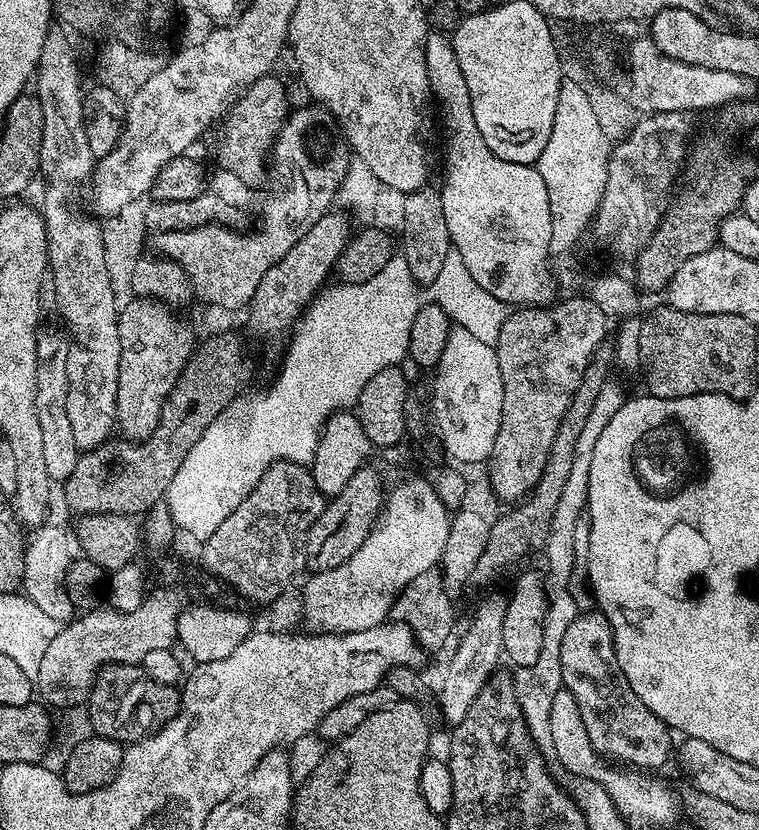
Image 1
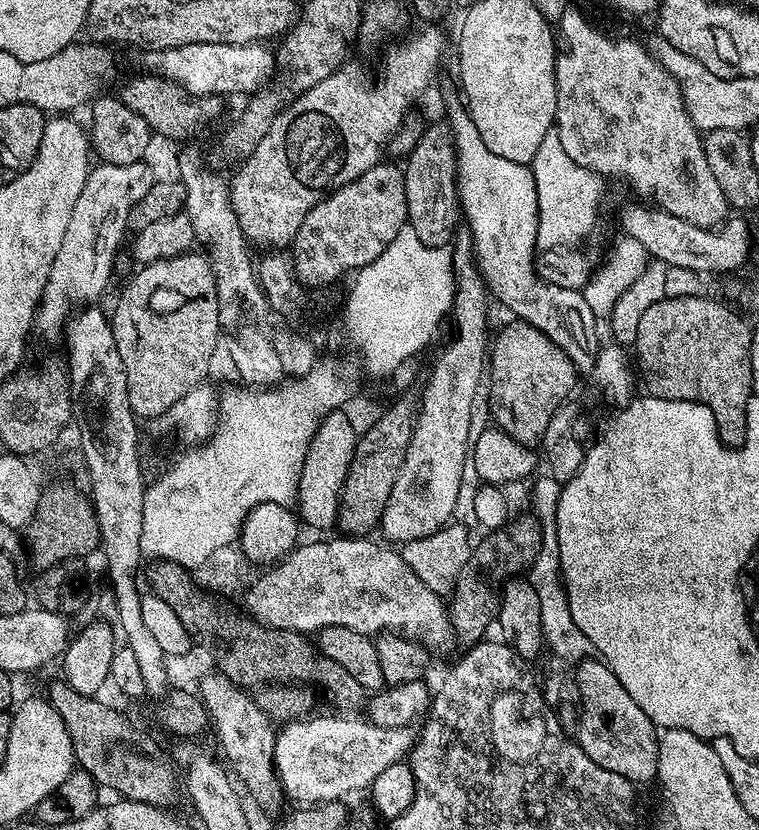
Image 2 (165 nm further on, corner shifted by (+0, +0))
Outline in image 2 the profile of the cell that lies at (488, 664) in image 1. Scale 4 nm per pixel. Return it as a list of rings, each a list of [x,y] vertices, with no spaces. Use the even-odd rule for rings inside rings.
[[[344,714],[332,715],[336,716],[313,715],[311,718],[298,718],[293,722],[285,723],[277,731],[274,746],[276,775],[289,801],[301,800],[299,803],[304,806],[315,806],[330,800],[343,801],[348,798],[344,796],[350,795],[351,792],[371,786],[374,778],[378,778],[378,774],[386,770],[386,766],[401,763],[416,746],[418,732],[415,727],[387,728],[374,726],[364,718],[352,720],[356,718],[349,718]]]

